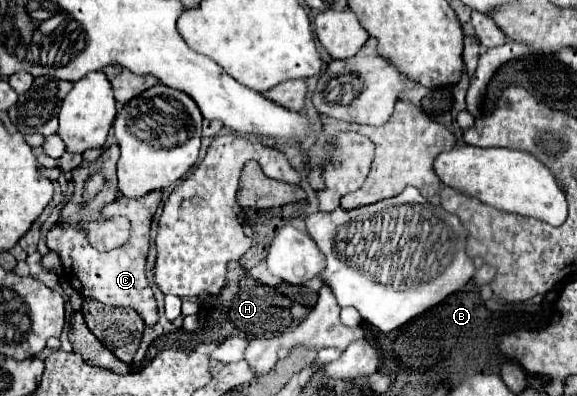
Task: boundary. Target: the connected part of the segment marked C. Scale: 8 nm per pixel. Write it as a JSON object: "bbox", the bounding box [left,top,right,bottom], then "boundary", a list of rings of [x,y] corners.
{"bbox":[46,192,162,326],"boundary":[[[154,192],[154,194],[146,194],[142,198],[116,198],[116,202],[110,202],[102,214],[106,218],[114,218],[114,216],[124,216],[132,222],[132,232],[130,232],[130,240],[110,252],[99,252],[90,246],[90,242],[86,240],[86,234],[76,232],[74,226],[70,222],[64,224],[56,224],[54,228],[50,228],[48,236],[46,236],[46,244],[50,250],[54,250],[62,264],[64,264],[64,276],[66,280],[84,296],[84,298],[92,298],[98,300],[102,304],[108,306],[128,306],[134,308],[146,326],[154,326],[158,322],[158,312],[156,312],[156,300],[152,294],[152,288],[148,286],[146,280],[146,258],[148,258],[148,248],[150,248],[150,224],[154,218],[154,212],[158,208],[158,202],[162,198],[162,192]]]}

